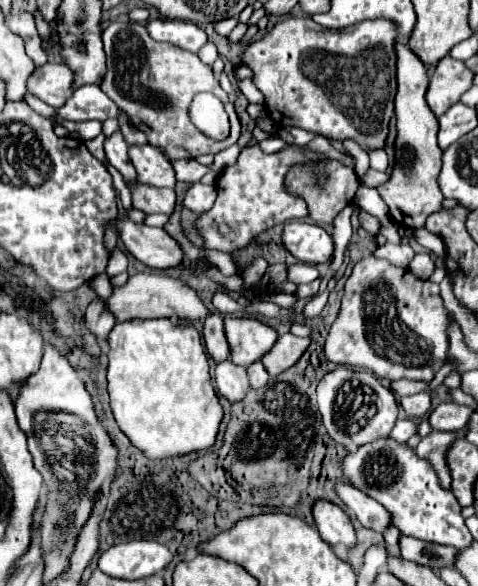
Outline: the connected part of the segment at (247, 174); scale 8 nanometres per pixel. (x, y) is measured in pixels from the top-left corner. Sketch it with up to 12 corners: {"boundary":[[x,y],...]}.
{"boundary":[[301,146],[243,148],[197,220],[205,248],[233,252],[267,228],[307,218],[285,192]]}

